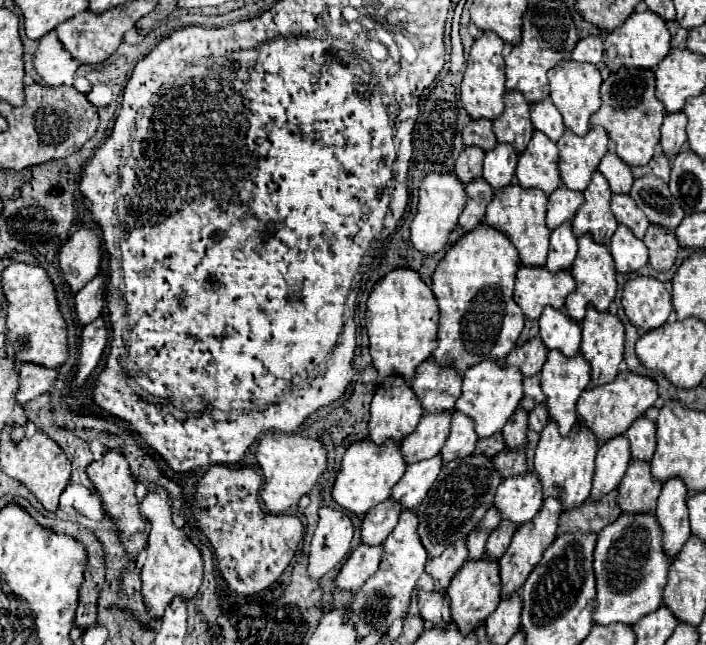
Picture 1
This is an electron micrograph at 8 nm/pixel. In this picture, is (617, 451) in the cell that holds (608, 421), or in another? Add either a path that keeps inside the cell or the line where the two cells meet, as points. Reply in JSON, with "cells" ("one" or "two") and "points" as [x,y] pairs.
{"cells":"two","points":[[599,445],[612,441],[612,438],[615,438],[616,436],[625,435]]}

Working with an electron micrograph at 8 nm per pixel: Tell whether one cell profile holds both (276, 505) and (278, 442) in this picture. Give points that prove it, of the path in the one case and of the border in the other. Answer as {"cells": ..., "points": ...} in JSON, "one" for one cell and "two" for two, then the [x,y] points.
{"cells":"one","points":[[280,496]]}

